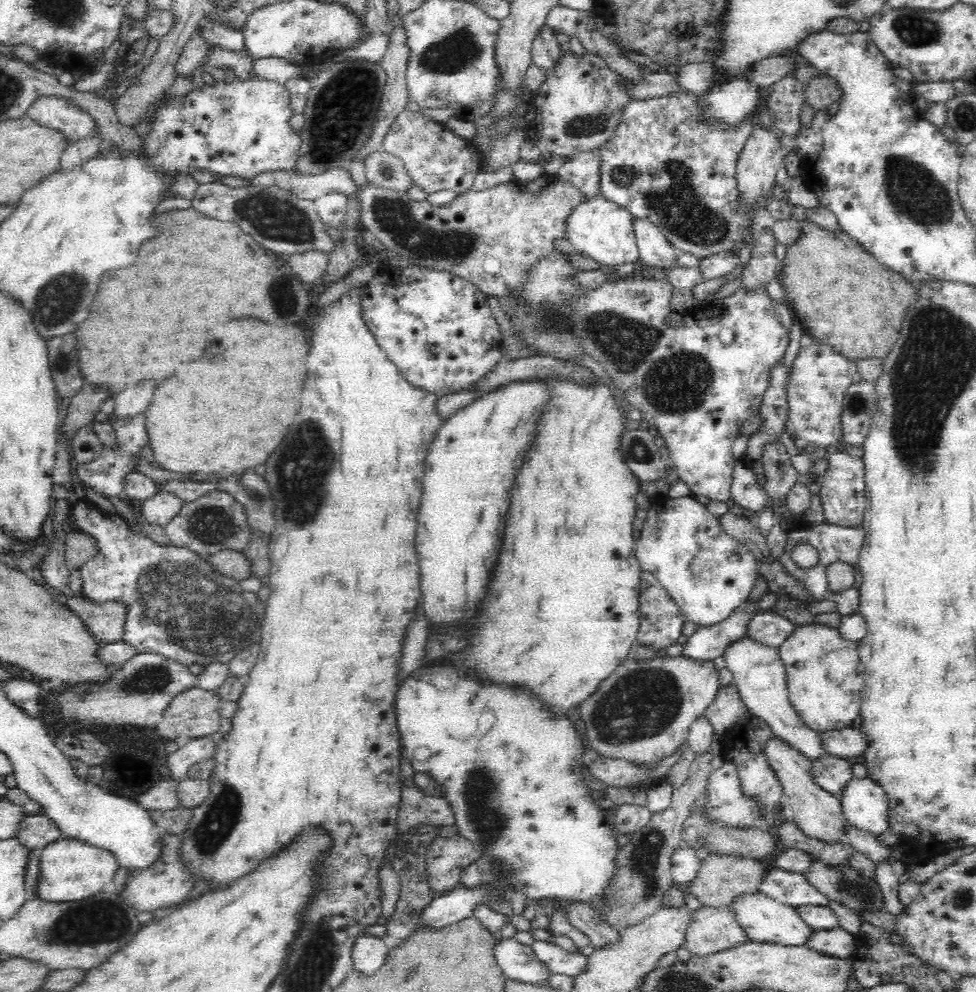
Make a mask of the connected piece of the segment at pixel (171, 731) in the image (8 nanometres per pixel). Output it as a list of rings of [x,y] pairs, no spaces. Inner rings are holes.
[[[198,686],[181,692],[168,704],[162,720],[156,724],[159,734],[173,741],[180,735],[190,739],[218,732],[221,698],[216,691]]]

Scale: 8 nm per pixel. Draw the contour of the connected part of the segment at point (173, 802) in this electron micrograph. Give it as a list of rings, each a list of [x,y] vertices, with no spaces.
[[[179,780],[160,781],[144,794],[138,795],[134,800],[140,803],[148,812],[154,810],[176,810],[176,808],[180,807],[179,785]]]

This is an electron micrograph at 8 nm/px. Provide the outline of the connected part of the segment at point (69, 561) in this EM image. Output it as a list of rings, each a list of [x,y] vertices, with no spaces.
[[[72,530],[65,538],[65,560],[70,572],[79,570],[98,553],[96,539],[88,532]]]

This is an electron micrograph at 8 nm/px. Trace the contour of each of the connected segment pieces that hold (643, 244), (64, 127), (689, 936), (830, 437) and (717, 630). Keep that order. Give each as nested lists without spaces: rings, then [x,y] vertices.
[[[634,218],[634,233],[639,250],[638,263],[660,271],[678,267],[680,253],[656,225],[649,220]]]
[[[39,96],[26,114],[41,125],[58,129],[68,137],[68,142],[89,135],[96,128],[90,115],[59,96]]]
[[[702,906],[692,913],[684,944],[691,956],[706,958],[749,941],[732,906]]]
[[[814,342],[811,346],[800,347],[798,355],[792,362],[786,386],[788,425],[798,438],[816,444],[820,450],[824,450],[830,444],[835,446],[840,444],[844,436],[843,398],[856,372],[855,361],[837,354],[830,346]]]
[[[768,598],[746,600],[738,605],[729,617],[709,627],[698,627],[683,644],[682,653],[698,660],[714,660],[746,636],[750,620],[765,609]]]

